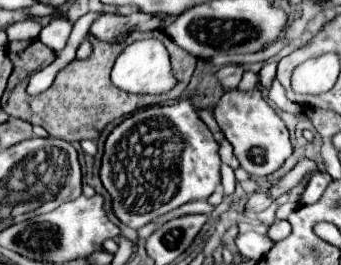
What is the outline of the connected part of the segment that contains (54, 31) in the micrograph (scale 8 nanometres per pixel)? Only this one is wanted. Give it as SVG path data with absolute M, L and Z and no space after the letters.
M57 17L43 27L39 41L43 41L47 47L51 47L55 53L59 53L67 45L71 29L73 29L73 23L67 17Z

